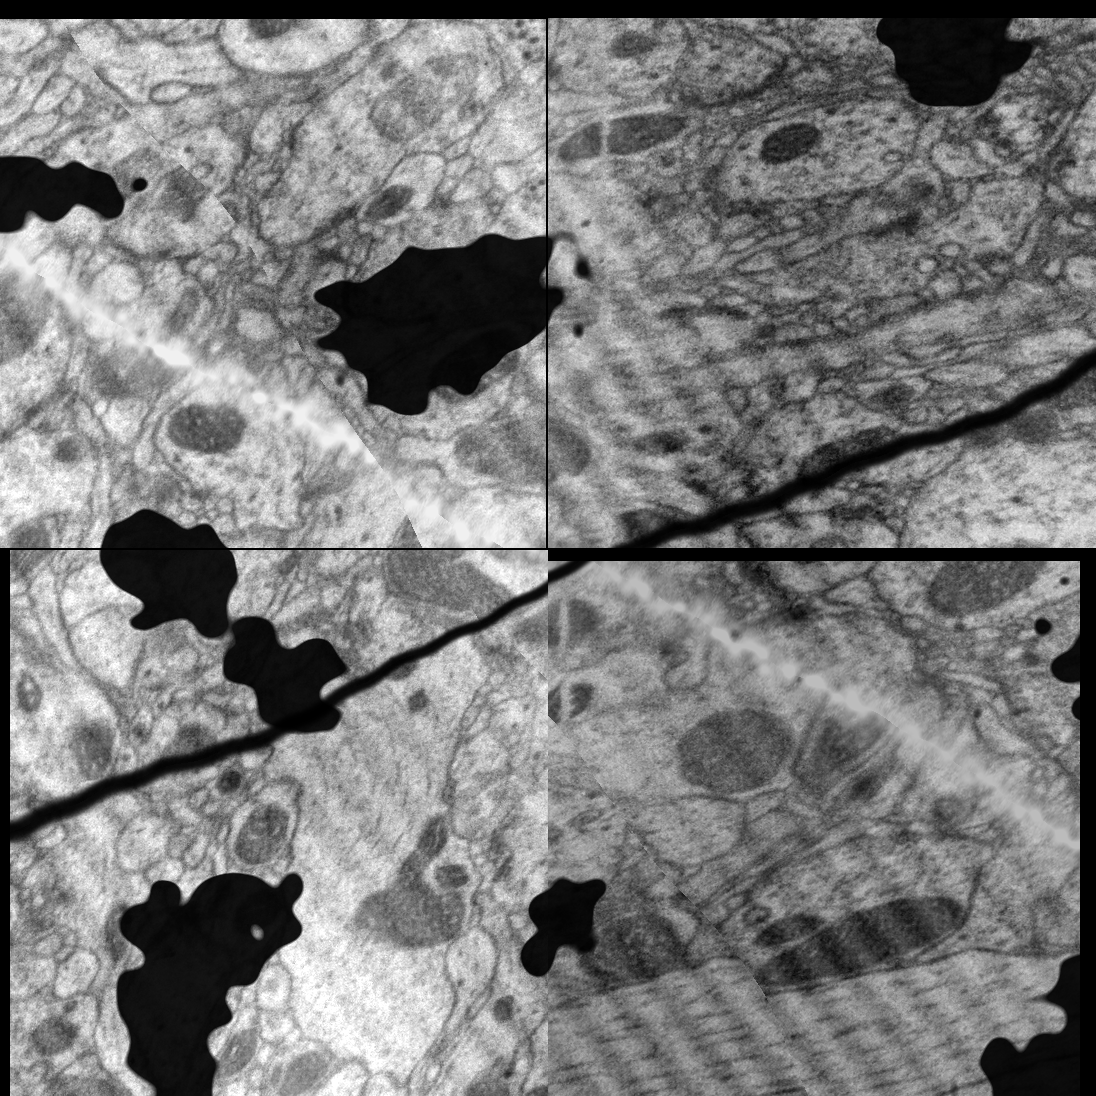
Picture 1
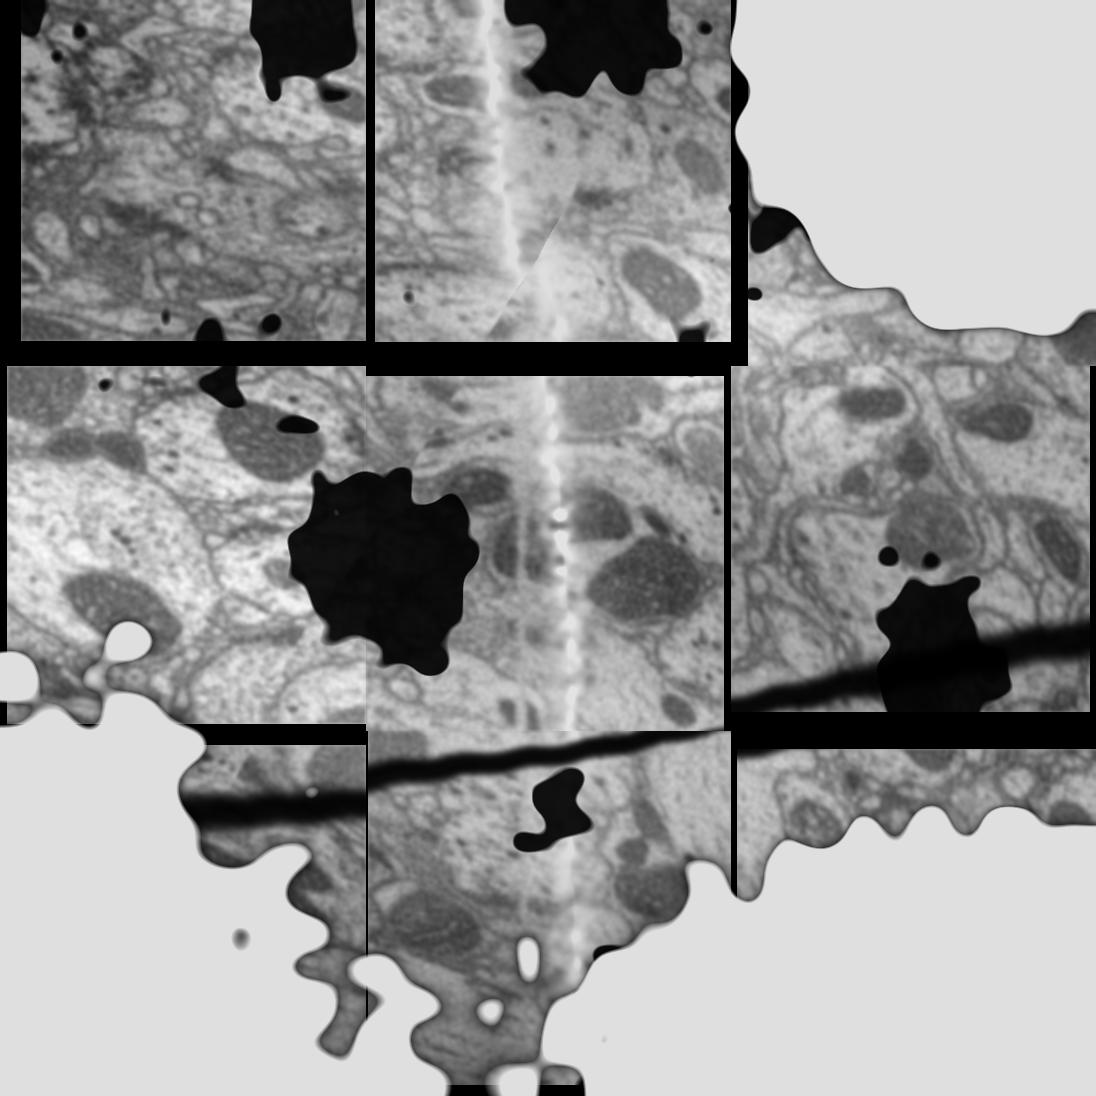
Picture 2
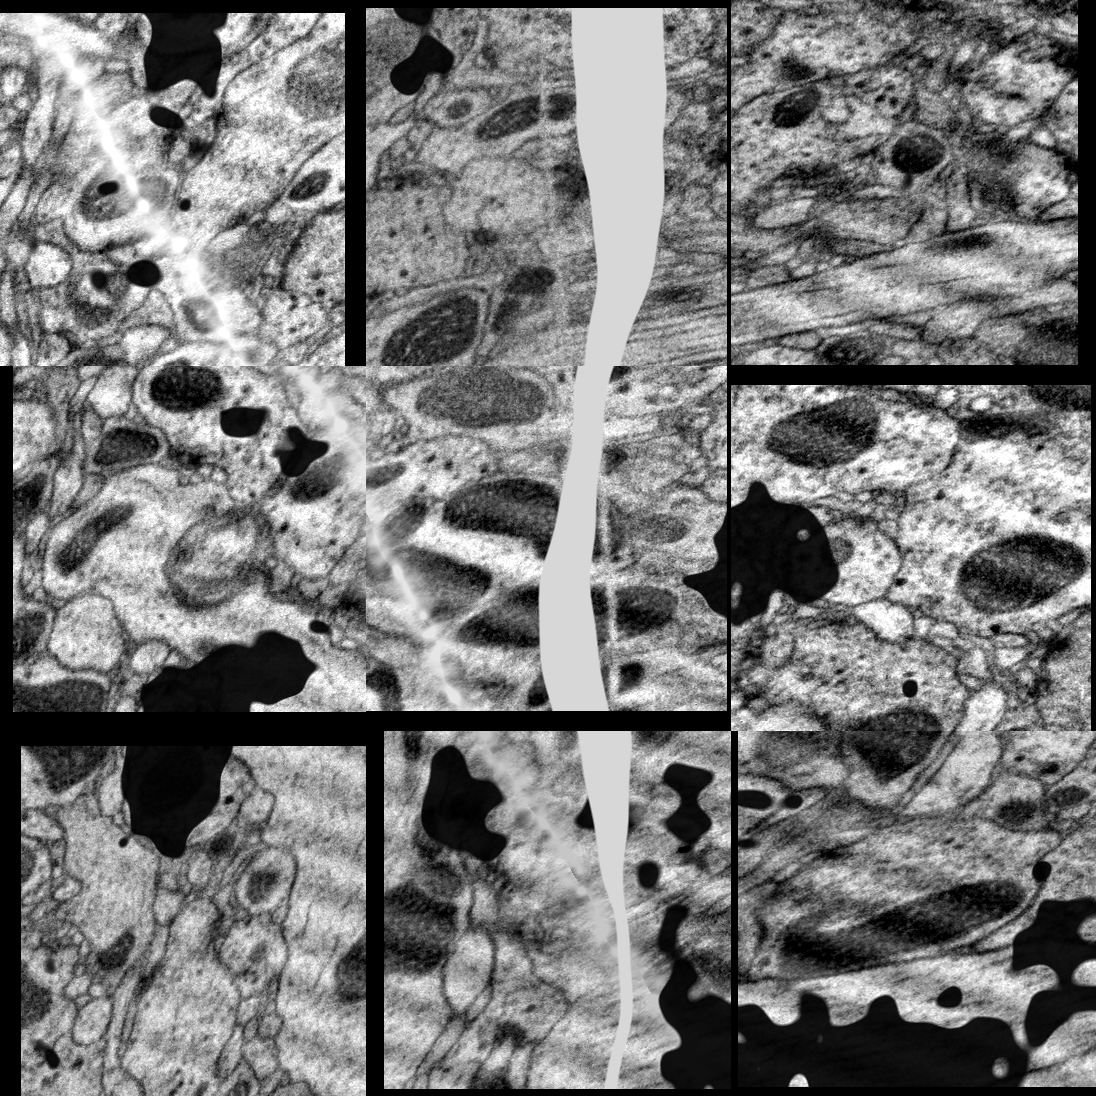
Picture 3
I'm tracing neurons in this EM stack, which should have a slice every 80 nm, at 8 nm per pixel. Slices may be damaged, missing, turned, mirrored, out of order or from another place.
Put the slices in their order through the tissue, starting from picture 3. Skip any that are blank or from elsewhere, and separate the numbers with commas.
3, 1, 2

